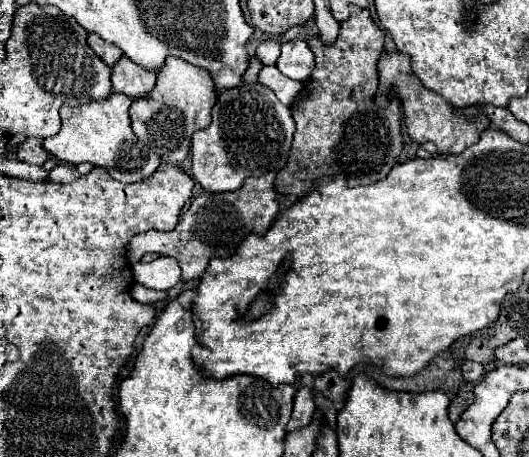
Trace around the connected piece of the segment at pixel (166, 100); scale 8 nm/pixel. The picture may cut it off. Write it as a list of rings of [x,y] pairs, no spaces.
[[[167,58],[165,70],[157,74],[157,84],[149,98],[133,102],[129,114],[135,136],[153,148],[167,164],[181,164],[189,156],[191,134],[211,124],[211,108],[215,106],[215,86],[207,70],[187,64],[179,58]]]

